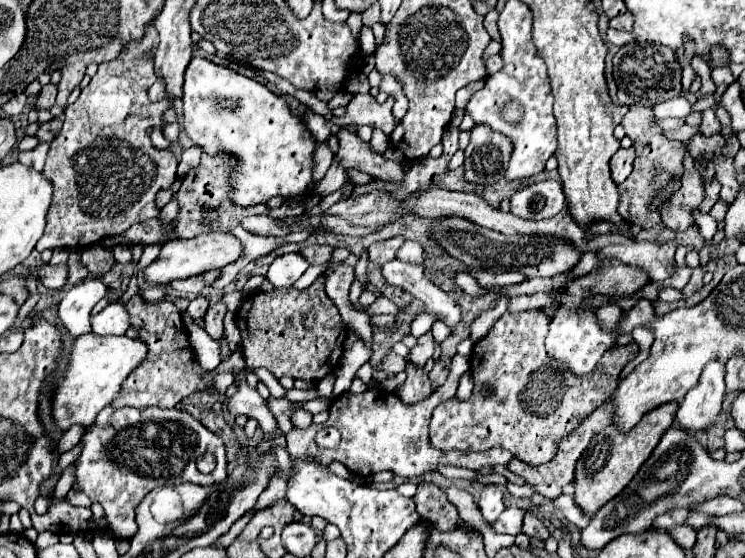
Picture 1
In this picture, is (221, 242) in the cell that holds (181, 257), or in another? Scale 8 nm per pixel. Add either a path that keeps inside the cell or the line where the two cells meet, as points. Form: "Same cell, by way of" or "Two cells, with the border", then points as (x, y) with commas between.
Same cell, by way of (201, 251)

